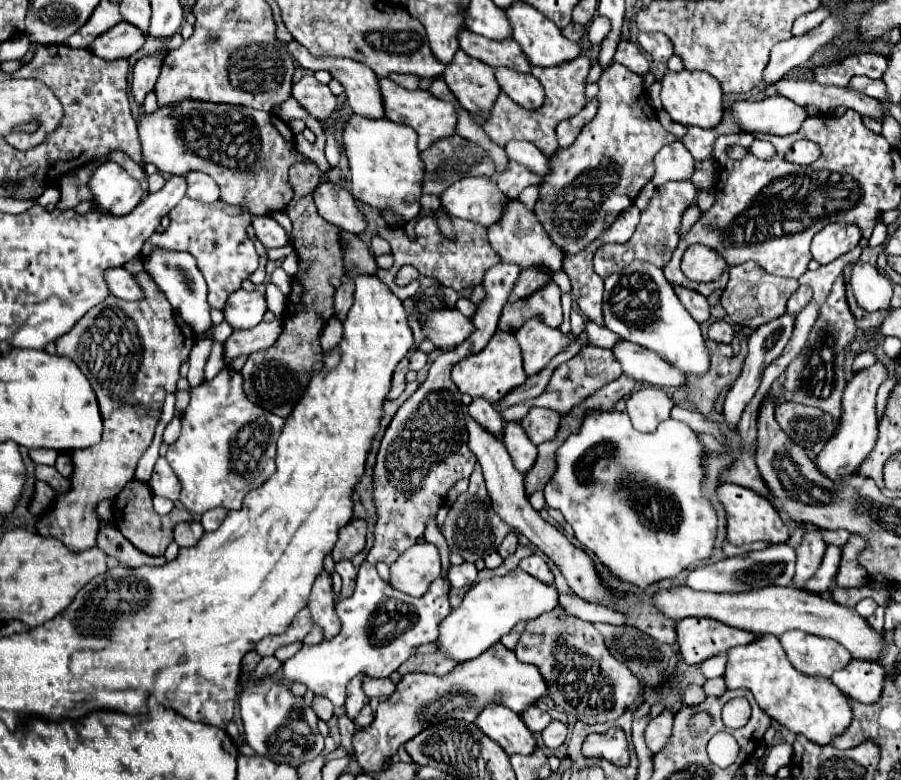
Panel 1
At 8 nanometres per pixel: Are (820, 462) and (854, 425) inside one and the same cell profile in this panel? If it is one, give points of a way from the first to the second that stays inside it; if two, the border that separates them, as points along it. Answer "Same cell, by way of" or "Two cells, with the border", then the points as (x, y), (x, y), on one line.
Same cell, by way of (841, 446)

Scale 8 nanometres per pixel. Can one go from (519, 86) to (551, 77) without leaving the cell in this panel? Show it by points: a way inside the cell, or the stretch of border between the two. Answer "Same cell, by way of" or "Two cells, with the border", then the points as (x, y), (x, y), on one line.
Two cells, with the border (545, 100), (544, 88), (542, 87), (542, 84), (539, 82), (539, 80), (537, 80), (537, 78), (535, 78), (535, 76), (533, 76), (532, 73)

